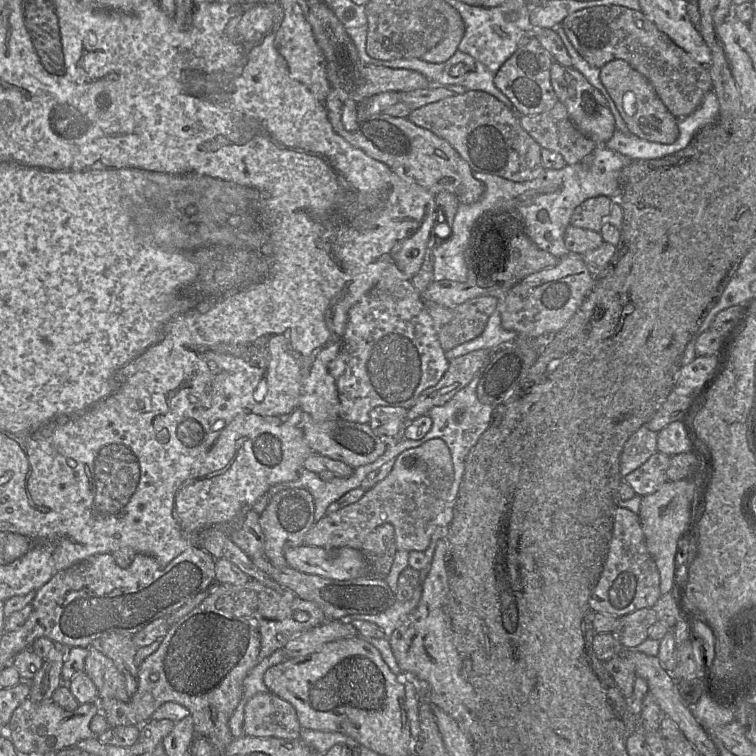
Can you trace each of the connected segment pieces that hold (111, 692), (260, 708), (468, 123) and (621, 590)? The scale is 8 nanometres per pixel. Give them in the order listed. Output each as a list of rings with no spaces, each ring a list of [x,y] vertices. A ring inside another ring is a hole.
[[[98,643],[87,649],[84,671],[97,687],[99,696],[129,701],[131,696],[126,691],[124,677],[115,663],[98,649]]]
[[[271,691],[259,692],[244,705],[243,734],[255,737],[301,739],[295,708]]]
[[[488,93],[456,94],[413,110],[407,119],[447,141],[475,172],[525,182],[545,171],[541,164],[542,147],[522,128],[519,117]]]
[[[617,507],[608,555],[602,574],[589,597],[589,605],[593,612],[619,618],[639,609],[652,608],[660,596],[659,572],[647,550],[638,514]]]

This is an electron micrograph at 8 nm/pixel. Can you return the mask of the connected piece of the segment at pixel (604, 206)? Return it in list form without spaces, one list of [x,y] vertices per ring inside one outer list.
[[[597,196],[585,200],[573,212],[570,225],[599,232],[606,217],[610,214],[613,199]]]

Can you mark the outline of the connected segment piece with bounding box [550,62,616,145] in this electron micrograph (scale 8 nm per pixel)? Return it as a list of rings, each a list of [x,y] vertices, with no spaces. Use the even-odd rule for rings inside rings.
[[[557,62],[551,66],[551,84],[557,98],[567,108],[575,126],[598,145],[605,144],[616,130],[615,120],[602,94],[573,67],[565,67]]]

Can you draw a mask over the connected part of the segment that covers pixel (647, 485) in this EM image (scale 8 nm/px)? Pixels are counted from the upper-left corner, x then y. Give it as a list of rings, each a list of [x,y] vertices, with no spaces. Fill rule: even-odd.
[[[657,451],[623,479],[631,486],[636,495],[643,497],[651,494],[668,481],[666,472],[670,460],[670,456]]]

